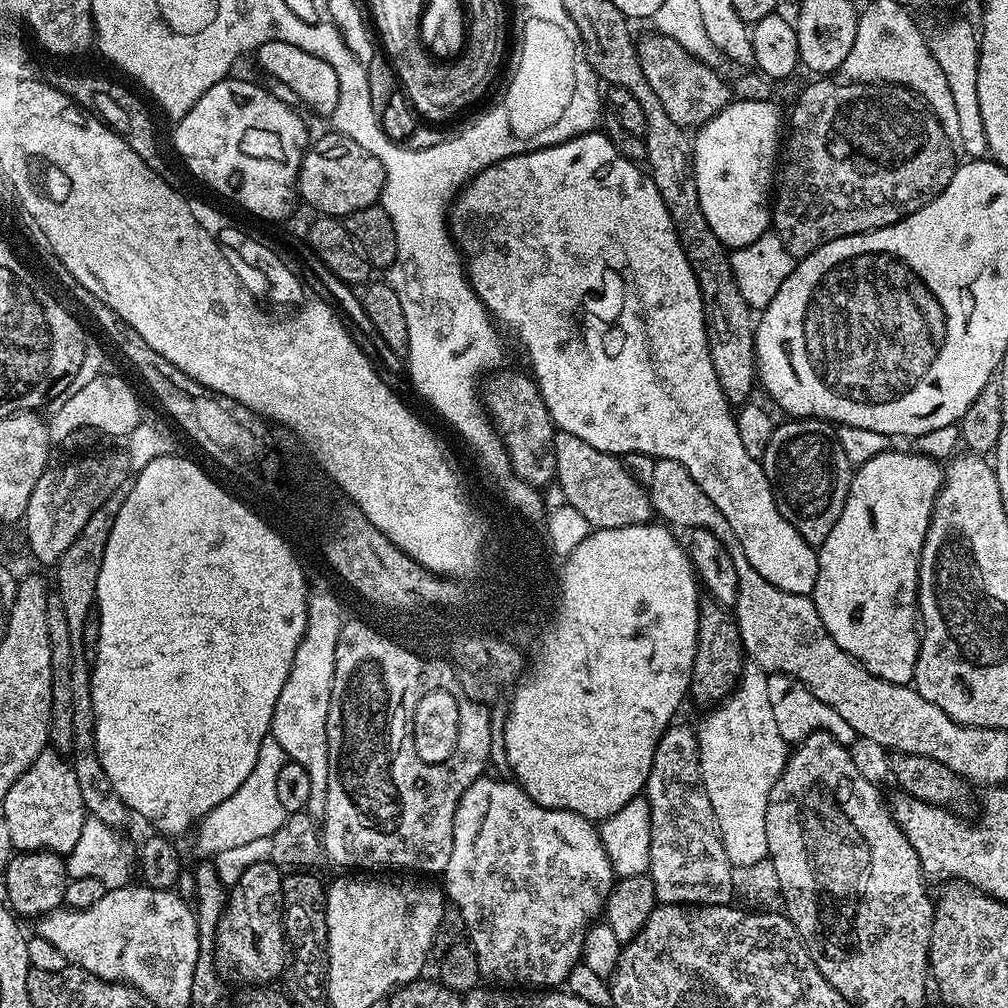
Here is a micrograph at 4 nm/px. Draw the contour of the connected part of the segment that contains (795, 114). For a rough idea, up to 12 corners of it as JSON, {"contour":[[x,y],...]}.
{"contour":[[816,78],[770,224],[794,258],[905,220],[958,167],[900,84]]}

